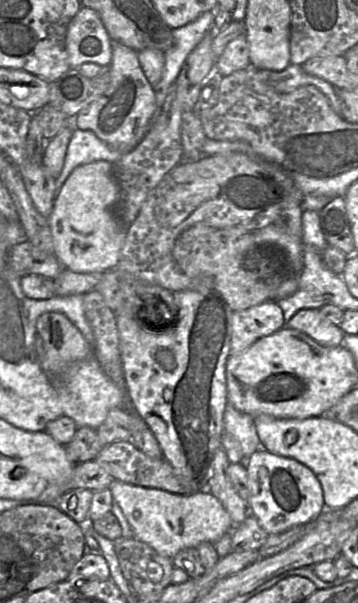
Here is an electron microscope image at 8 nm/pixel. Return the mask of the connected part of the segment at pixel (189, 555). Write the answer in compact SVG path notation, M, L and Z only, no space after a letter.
M202 542L178 552L171 558L171 563L174 568L183 570L189 578L197 578L211 570L218 560L214 544Z

